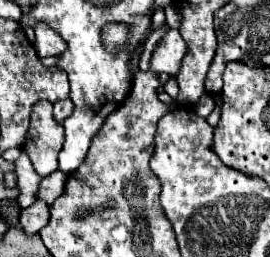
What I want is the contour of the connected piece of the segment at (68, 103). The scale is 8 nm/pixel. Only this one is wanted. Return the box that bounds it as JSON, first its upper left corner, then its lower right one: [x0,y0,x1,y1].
[55,99,73,123]

